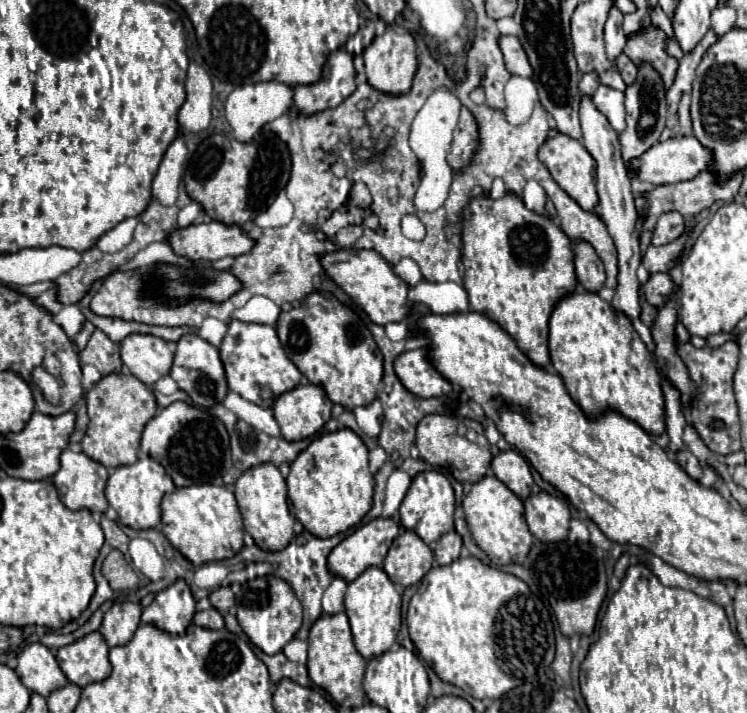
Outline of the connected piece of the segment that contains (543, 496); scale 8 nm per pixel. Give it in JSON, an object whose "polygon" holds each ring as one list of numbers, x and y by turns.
{"polygon":[[539,491,525,499,525,521,531,533,545,543,565,539,569,531,569,519,569,505,561,497]]}

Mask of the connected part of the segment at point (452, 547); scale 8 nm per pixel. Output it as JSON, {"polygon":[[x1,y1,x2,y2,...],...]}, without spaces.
{"polygon":[[449,531,441,535,441,539,435,545,435,559,439,565,449,565,453,559,459,557,461,553,461,535,457,531]]}

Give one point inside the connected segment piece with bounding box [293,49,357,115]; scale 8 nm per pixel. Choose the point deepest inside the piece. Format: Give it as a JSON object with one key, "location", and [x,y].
{"location":[337,82]}

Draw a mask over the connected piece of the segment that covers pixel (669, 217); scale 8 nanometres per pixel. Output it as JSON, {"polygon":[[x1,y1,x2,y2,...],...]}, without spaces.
{"polygon":[[669,211,665,215,659,217,657,221,657,227,653,231,653,245,665,245,665,243,671,243,675,241,685,229,685,219,681,213,677,211]]}

